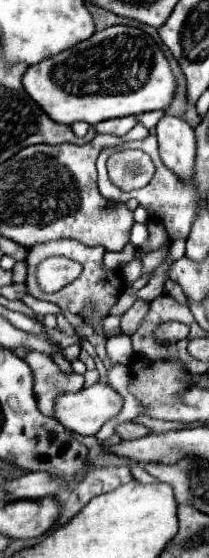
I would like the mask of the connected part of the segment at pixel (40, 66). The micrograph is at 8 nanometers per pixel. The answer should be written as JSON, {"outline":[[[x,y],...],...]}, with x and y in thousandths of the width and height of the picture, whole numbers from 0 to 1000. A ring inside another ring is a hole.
{"outline":[[[526,47],[421,72],[134,118],[105,136],[134,172],[278,222],[421,219],[431,226],[708,197],[794,197],[833,176],[833,136],[756,79],[670,50]]]}

